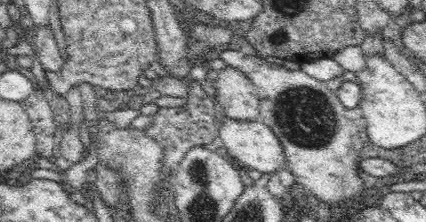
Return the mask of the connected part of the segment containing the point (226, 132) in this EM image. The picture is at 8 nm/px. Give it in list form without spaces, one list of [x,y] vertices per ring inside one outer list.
[[[223,118],[218,127],[218,138],[223,142],[223,148],[232,158],[246,170],[259,170],[259,172],[277,172],[286,166],[286,157],[277,135],[266,125],[259,121],[237,122],[230,118]]]

